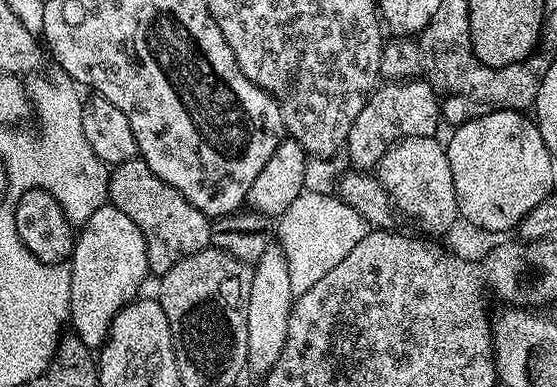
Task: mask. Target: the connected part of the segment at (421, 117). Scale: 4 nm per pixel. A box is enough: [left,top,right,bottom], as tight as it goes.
[345,80,439,172]

